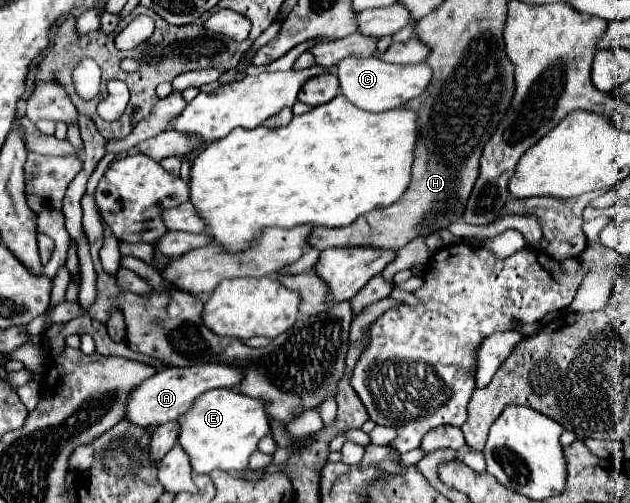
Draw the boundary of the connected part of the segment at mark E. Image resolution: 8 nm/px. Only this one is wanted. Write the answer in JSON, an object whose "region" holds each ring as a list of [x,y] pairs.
{"region":[[[211,389],[179,419],[179,445],[189,455],[193,473],[211,473],[213,469],[239,473],[249,467],[249,457],[261,437],[271,429],[271,417],[263,401],[241,395],[235,389]]]}

